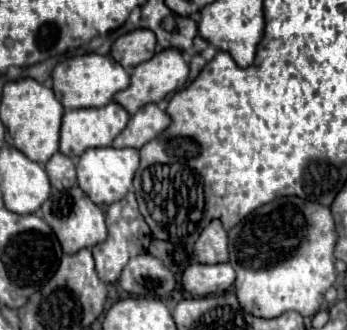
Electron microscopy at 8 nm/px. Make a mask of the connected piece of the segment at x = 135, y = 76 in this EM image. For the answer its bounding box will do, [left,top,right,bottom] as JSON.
[114,49,190,115]

